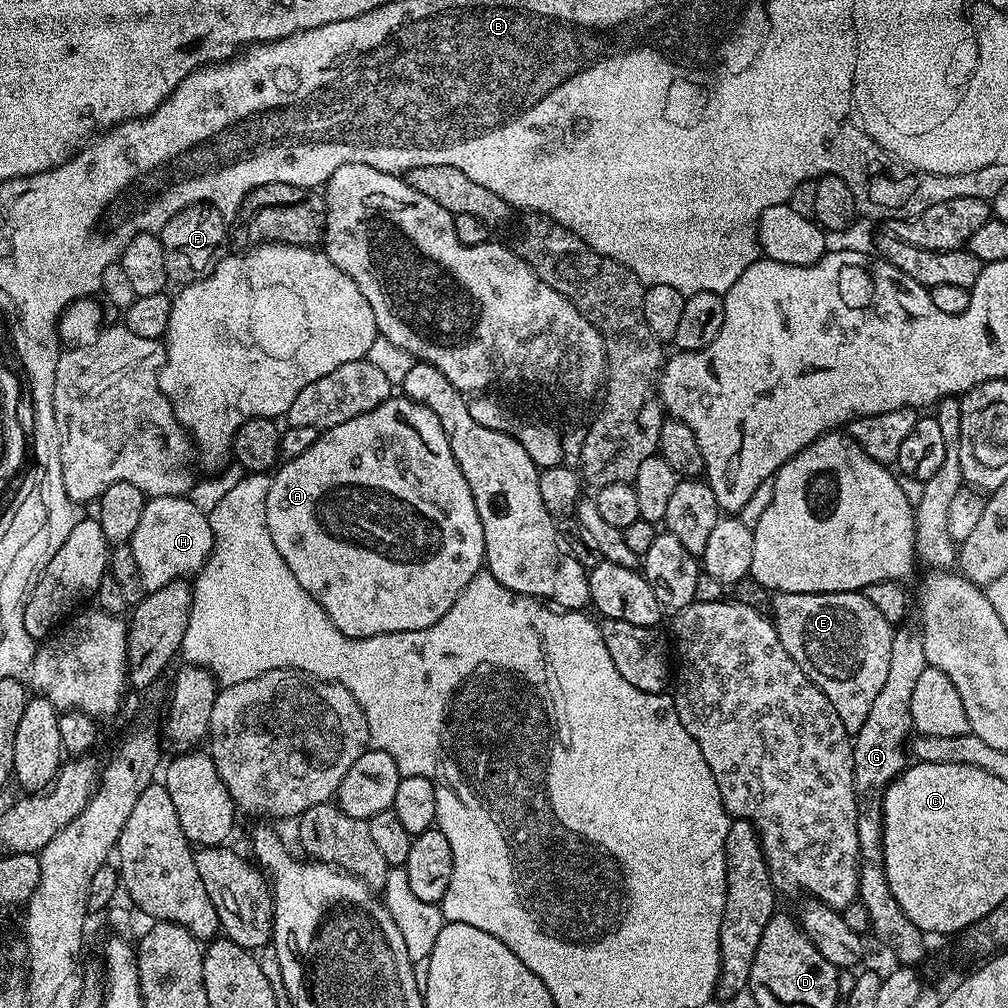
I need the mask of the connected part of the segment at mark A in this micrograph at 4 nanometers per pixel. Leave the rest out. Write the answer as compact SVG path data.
M403 394L389 396L386 402L382 402L382 406L374 406L374 410L358 418L350 418L350 422L323 429L317 435L314 446L310 446L310 450L298 454L298 458L293 460L284 460L275 469L270 482L270 494L266 494L266 526L270 530L270 538L274 538L274 546L278 546L278 554L282 554L294 578L298 578L302 590L306 590L315 598L318 606L322 606L322 610L330 618L330 622L334 622L334 626L351 640L434 626L434 622L438 622L438 618L442 618L442 614L450 610L458 594L466 590L468 583L486 564L482 518L478 518L474 494L470 494L470 486L450 450L446 430L442 430L442 422L438 422L438 414L434 414L434 410L414 402Z

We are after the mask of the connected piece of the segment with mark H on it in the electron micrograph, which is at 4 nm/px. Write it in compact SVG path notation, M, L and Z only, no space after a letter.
M154 496L144 501L142 518L131 538L134 562L142 574L145 593L162 590L175 580L195 577L212 552L212 527L208 512L188 496Z

